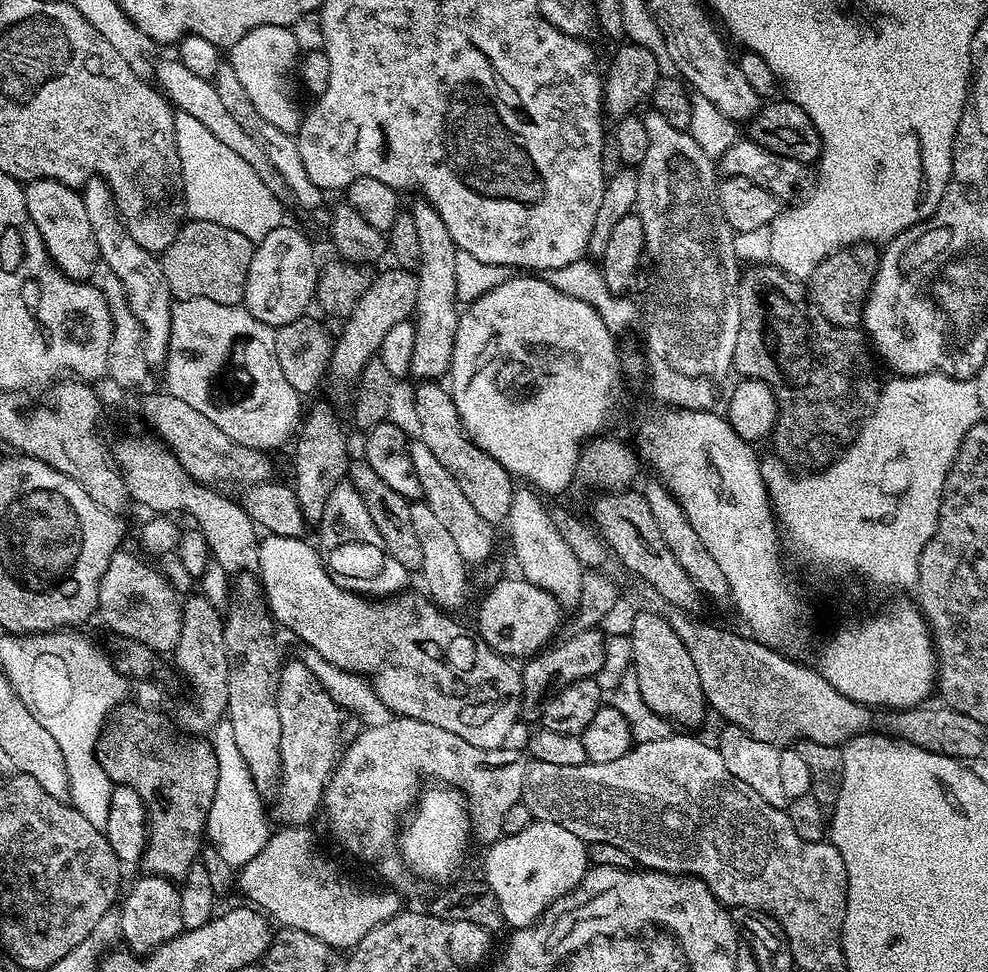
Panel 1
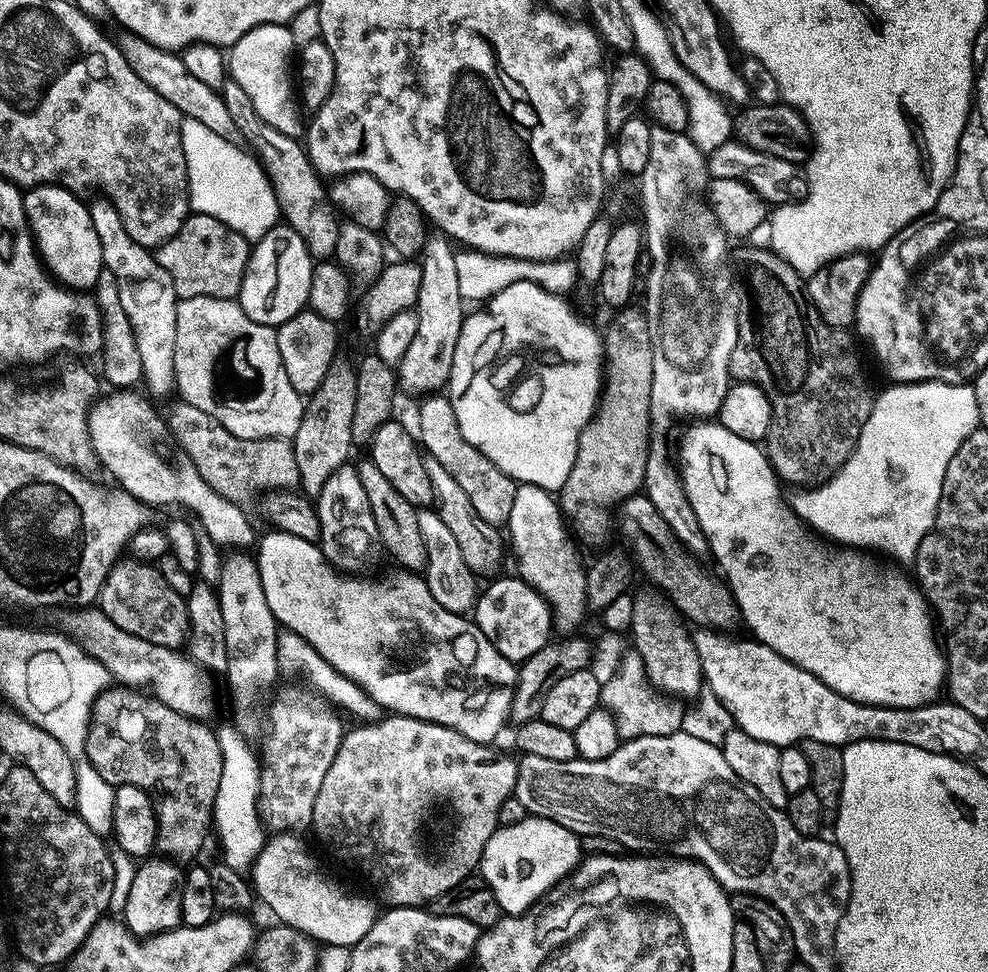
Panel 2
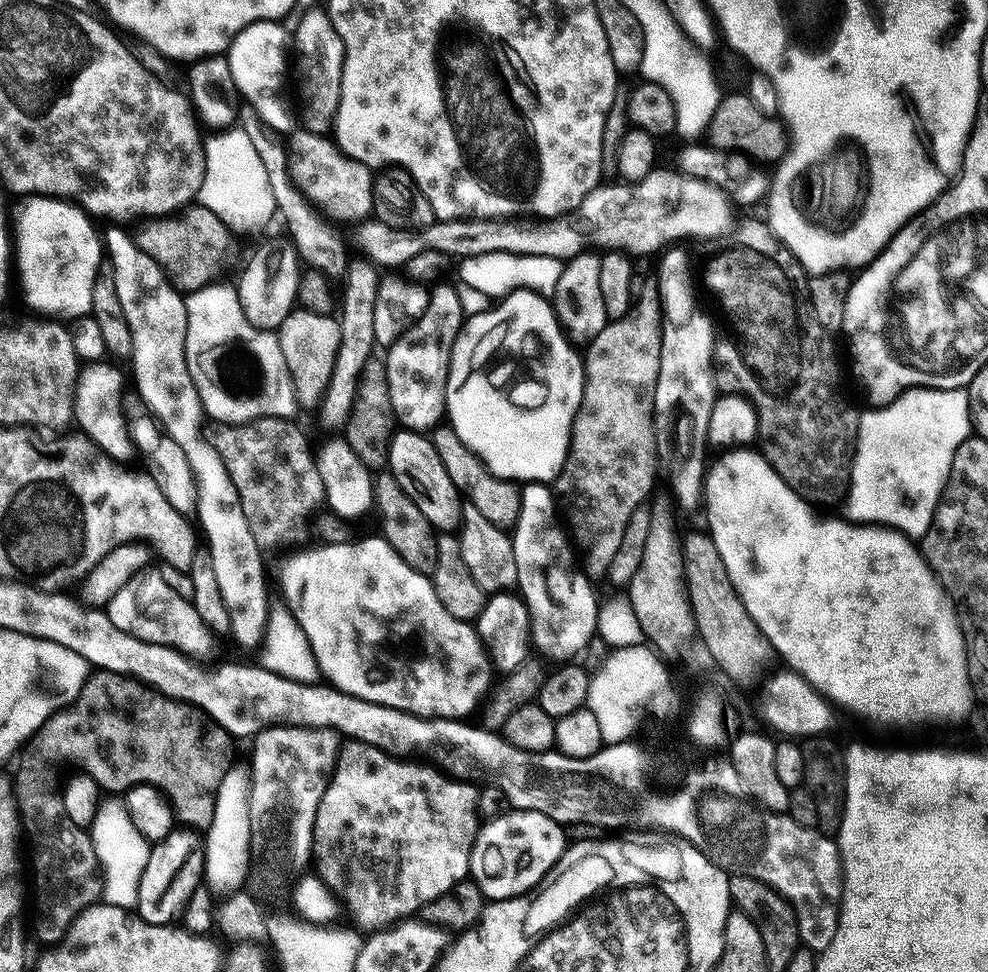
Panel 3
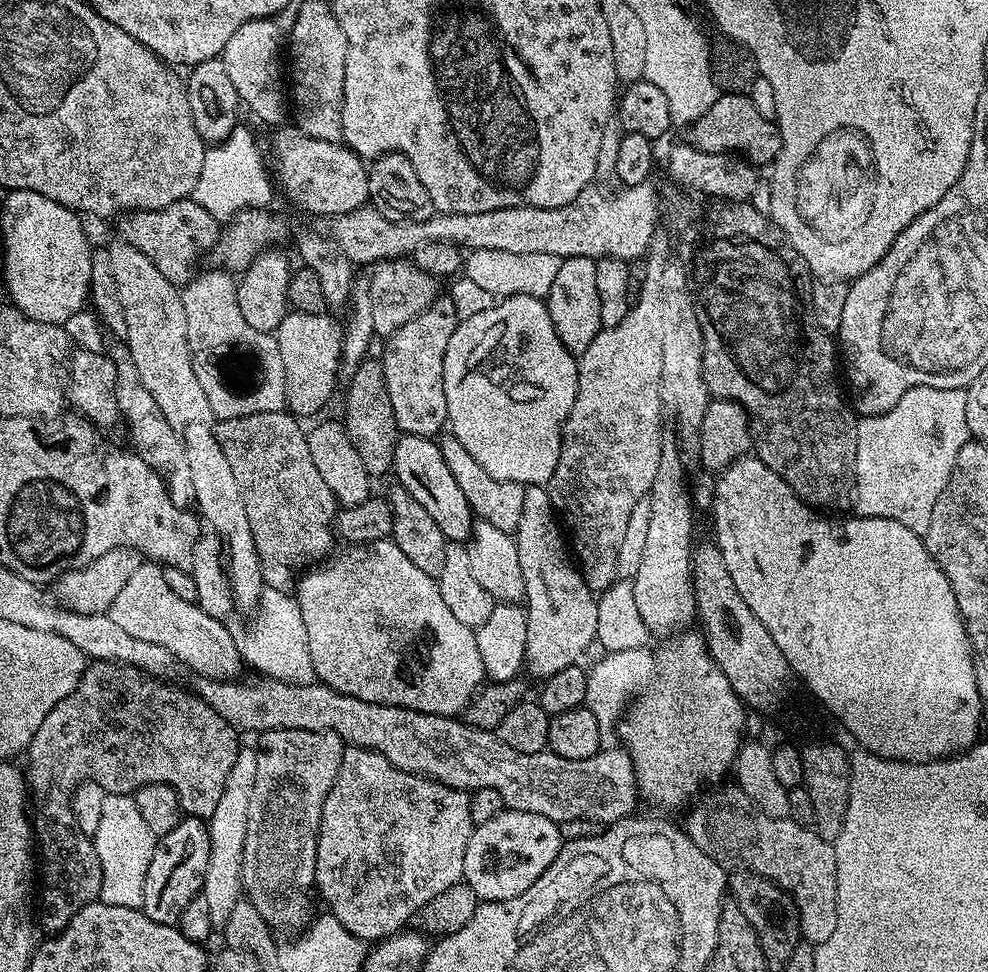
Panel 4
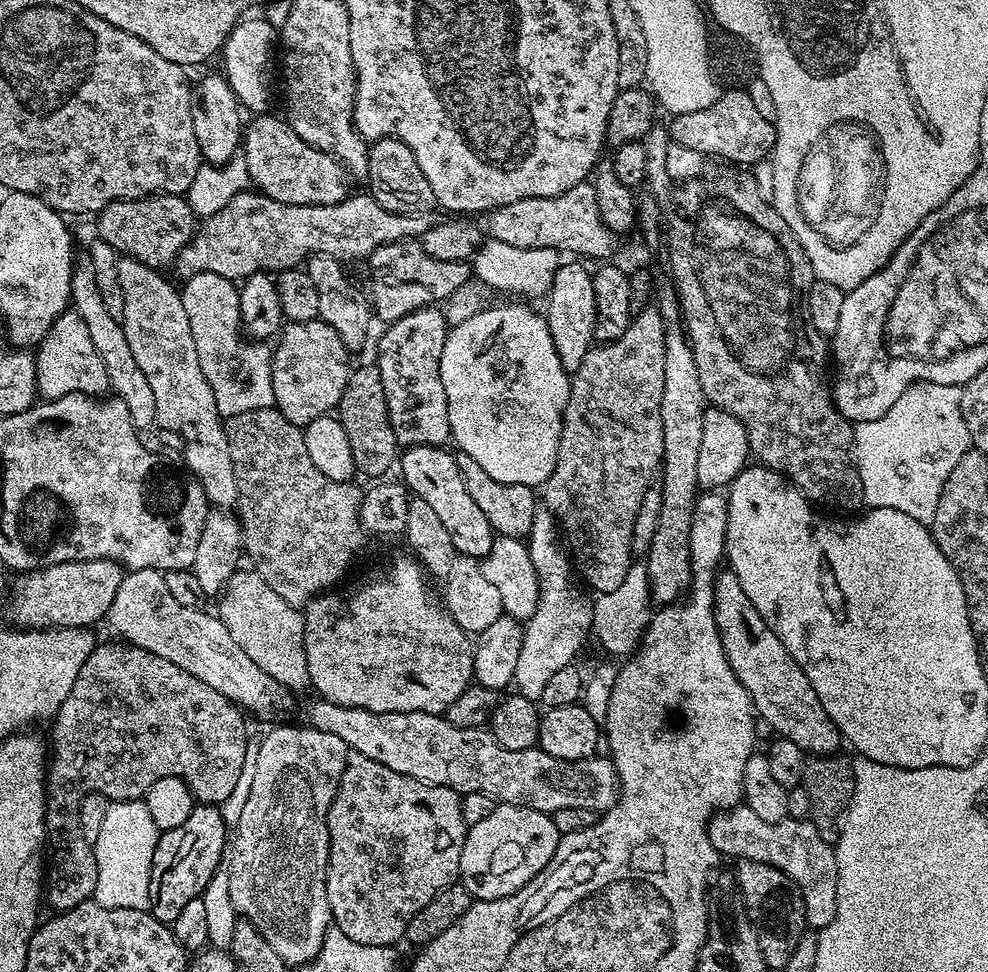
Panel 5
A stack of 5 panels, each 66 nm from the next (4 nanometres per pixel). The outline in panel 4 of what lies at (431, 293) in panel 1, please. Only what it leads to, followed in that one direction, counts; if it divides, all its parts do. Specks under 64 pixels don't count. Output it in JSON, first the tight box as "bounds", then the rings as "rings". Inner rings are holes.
{"bounds":[382,295,458,437],"rings":[[[441,295],[432,305],[412,320],[407,320],[387,337],[382,355],[386,390],[390,390],[390,406],[394,406],[396,427],[409,436],[435,437],[440,427],[448,424],[448,407],[444,389],[444,359],[446,346],[458,323],[456,304]]]}

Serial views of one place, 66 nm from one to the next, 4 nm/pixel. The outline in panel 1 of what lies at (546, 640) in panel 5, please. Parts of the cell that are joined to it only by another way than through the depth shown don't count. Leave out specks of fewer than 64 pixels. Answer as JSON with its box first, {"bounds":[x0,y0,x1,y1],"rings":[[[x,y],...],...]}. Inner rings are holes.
{"bounds":[506,486,586,610],"rings":[[[528,486],[521,487],[514,494],[514,506],[510,506],[506,521],[506,529],[508,528],[509,534],[512,535],[512,552],[524,571],[521,572],[523,579],[555,596],[561,609],[572,610],[579,605],[582,598],[586,569],[578,562],[578,558],[574,558],[574,550],[566,546],[566,538],[562,538],[558,526],[553,522],[550,508],[539,498],[541,499]]]}

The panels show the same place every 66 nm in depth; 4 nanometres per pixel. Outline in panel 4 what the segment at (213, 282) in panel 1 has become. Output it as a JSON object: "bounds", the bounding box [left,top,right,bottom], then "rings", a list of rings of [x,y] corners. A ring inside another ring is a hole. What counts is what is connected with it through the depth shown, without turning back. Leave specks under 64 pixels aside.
{"bounds":[119,198,222,286],"rings":[[[191,198],[179,200],[160,210],[133,210],[121,215],[119,220],[119,239],[134,246],[134,250],[142,250],[142,254],[146,254],[146,258],[158,266],[162,278],[177,286],[187,284],[197,275],[196,263],[211,253],[222,231],[221,221],[212,217],[210,210],[198,206],[198,202]]]}

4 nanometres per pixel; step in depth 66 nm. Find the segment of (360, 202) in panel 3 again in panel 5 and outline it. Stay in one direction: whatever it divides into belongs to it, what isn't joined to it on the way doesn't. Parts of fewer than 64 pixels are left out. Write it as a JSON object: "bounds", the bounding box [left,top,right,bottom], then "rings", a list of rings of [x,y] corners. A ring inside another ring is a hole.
{"bounds":[242,114,350,206],"rings":[[[260,114],[252,121],[247,121],[242,132],[242,158],[248,167],[249,181],[265,196],[274,198],[278,202],[286,202],[294,206],[330,206],[342,202],[350,194],[349,177],[346,175],[344,167],[339,164],[330,154],[302,142],[298,134],[288,125],[287,119],[279,115]]]}

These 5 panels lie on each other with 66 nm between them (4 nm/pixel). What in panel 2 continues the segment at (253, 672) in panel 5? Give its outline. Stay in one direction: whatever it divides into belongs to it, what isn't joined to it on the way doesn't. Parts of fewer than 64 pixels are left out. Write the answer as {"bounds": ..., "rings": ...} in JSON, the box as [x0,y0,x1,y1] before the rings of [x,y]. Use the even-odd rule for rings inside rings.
{"bounds":[98,562,188,649],"rings":[[[131,562],[132,564],[119,563],[109,572],[104,579],[104,584],[100,588],[98,597],[98,607],[101,612],[114,622],[126,634],[134,634],[134,638],[146,638],[146,642],[154,642],[158,646],[179,649],[188,640],[188,605],[185,597],[179,596],[174,590],[170,590],[170,585],[166,578],[162,578],[159,567],[148,562]]]}

